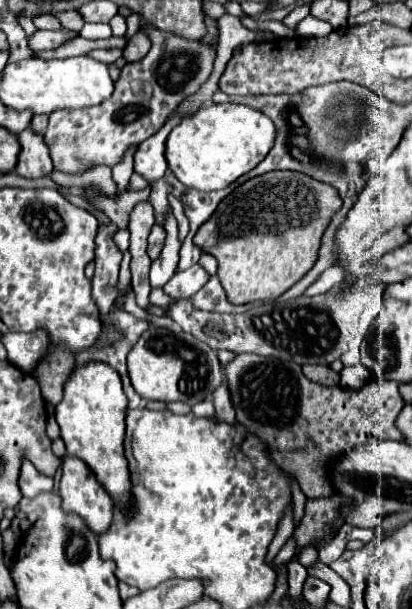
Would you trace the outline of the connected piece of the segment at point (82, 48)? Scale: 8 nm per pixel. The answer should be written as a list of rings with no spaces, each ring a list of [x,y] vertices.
[[[77,36],[75,40],[67,40],[67,44],[61,44],[59,48],[37,52],[35,56],[37,58],[43,58],[43,60],[49,60],[49,58],[69,58],[69,56],[87,54],[93,48],[99,48],[99,44],[95,44],[95,40],[87,40],[83,36]]]

